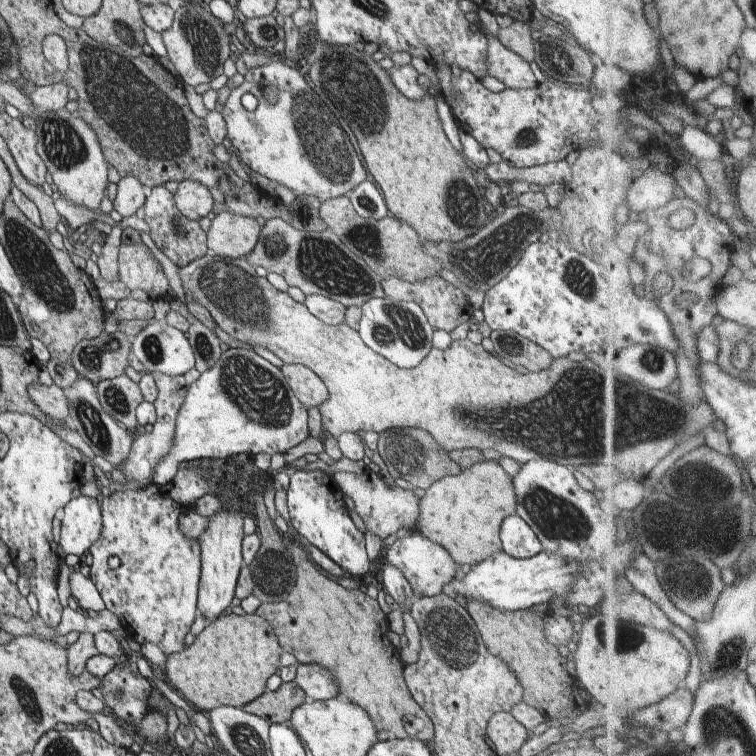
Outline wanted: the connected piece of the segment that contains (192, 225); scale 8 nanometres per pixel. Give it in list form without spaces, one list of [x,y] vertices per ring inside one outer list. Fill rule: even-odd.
[[[164,186],[150,189],[150,195],[146,197],[140,212],[143,220],[150,226],[149,234],[156,244],[156,248],[159,248],[160,252],[163,252],[168,260],[172,260],[178,267],[184,267],[209,252],[207,232],[202,230],[199,221],[188,220],[178,210],[174,194]]]

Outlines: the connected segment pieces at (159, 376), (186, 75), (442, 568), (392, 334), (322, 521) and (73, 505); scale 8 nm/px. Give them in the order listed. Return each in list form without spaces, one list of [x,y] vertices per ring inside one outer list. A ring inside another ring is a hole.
[[[152,372],[152,378],[156,383],[158,394],[155,400],[154,408],[156,409],[157,419],[153,424],[153,430],[146,434],[136,434],[133,437],[134,444],[130,450],[130,456],[126,458],[126,462],[121,464],[120,468],[126,476],[127,487],[141,487],[153,482],[154,470],[158,466],[158,462],[170,452],[172,444],[174,444],[174,436],[176,436],[176,416],[184,404],[185,394],[188,392],[188,384],[184,380],[184,376],[172,376],[162,372]]]
[[[188,4],[175,12],[174,22],[168,30],[162,32],[163,42],[166,46],[167,56],[178,71],[178,78],[185,84],[198,86],[211,82],[222,75],[224,62],[232,56],[230,42],[234,38],[225,31],[225,25],[220,19],[212,15],[206,6]]]
[[[417,530],[412,531],[410,536],[402,536],[391,546],[387,547],[386,559],[388,564],[399,569],[410,583],[413,592],[418,597],[431,597],[442,594],[444,586],[454,578],[457,562],[448,554],[448,551],[439,544],[428,540]]]
[[[390,297],[370,298],[361,306],[358,334],[368,348],[384,356],[396,366],[411,369],[418,366],[433,349],[433,328],[422,307],[415,301],[395,302]]]
[[[298,469],[290,476],[287,489],[287,506],[290,522],[296,529],[296,536],[304,544],[310,544],[330,557],[342,570],[352,576],[364,576],[370,571],[370,562],[364,546],[364,533],[354,525],[333,477],[320,469]]]
[[[85,495],[70,499],[61,511],[60,546],[67,554],[83,559],[84,552],[98,542],[102,532],[100,499]]]

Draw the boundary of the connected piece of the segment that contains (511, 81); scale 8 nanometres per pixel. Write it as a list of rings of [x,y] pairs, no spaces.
[[[488,34],[486,68],[488,75],[500,80],[506,89],[529,89],[538,85],[529,62],[504,47],[492,34]]]

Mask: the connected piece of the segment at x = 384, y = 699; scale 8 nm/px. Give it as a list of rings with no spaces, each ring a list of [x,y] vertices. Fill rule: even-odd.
[[[288,537],[286,545],[290,551],[290,558],[296,566],[295,588],[291,589],[286,600],[260,603],[260,608],[255,613],[271,624],[283,652],[294,654],[298,663],[314,663],[328,668],[338,682],[340,697],[364,708],[374,720],[376,728],[388,730],[394,739],[420,739],[432,750],[432,738],[434,738],[432,721],[412,698],[406,686],[398,649],[388,639],[390,628],[387,615],[380,608],[378,601],[370,598],[367,592],[348,590],[332,578],[324,576],[322,570],[318,570],[308,560],[309,552],[297,539]]]

